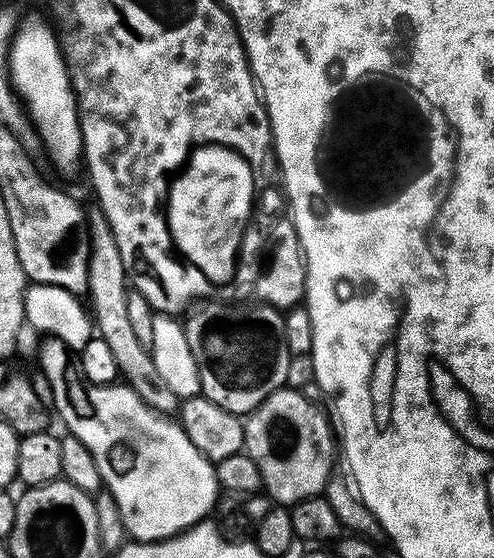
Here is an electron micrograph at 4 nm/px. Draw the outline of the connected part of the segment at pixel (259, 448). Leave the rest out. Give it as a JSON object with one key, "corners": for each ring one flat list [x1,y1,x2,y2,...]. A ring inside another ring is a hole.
{"corners":[[286,386,278,388,263,399,261,406,247,413,243,426,245,430,243,446,246,454,249,458,253,458,253,462,257,462,257,470,261,470,266,495,279,506,290,506,310,496,320,495,333,475,331,459,337,456,337,444,333,439,332,425,326,415,323,417,319,413,318,406,310,404,303,395,302,391,294,388]]}

